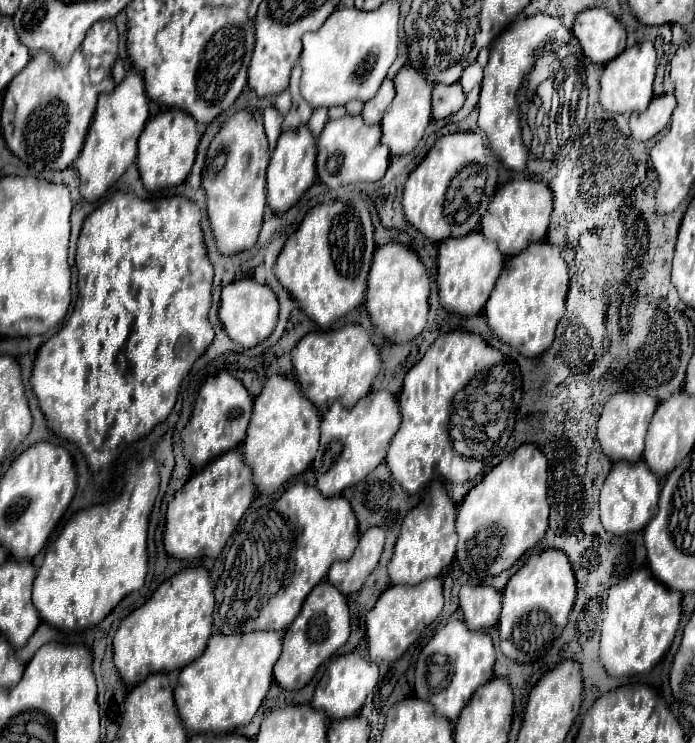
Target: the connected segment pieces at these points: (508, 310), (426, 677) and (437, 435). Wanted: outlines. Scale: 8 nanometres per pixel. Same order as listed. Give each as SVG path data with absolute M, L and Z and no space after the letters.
M536 242L510 258L498 276L484 314L492 332L526 358L540 356L554 340L556 324L564 316L568 292L568 266L562 252L548 242Z
M450 620L422 650L416 662L416 696L432 702L436 714L456 722L462 708L468 704L478 686L494 676L496 650L492 638L482 630L468 630L464 622Z
M454 330L438 336L424 354L424 358L408 370L404 378L404 388L399 394L399 406L402 423L388 448L386 464L392 472L392 478L400 482L404 492L416 494L424 486L424 480L428 480L434 472L452 482L472 480L480 472L478 468L484 468L498 454L498 450L506 446L514 430L518 394L514 394L514 386L508 384L506 356L500 350L488 346L478 334Z

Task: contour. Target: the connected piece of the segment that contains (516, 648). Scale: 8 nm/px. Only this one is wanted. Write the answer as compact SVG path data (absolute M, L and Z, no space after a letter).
M544 550L542 554L530 556L528 562L508 580L502 592L502 616L498 622L502 652L516 662L536 662L542 656L546 656L546 652L552 648L556 638L560 638L564 626L568 624L574 598L576 598L576 578L570 560L562 550Z

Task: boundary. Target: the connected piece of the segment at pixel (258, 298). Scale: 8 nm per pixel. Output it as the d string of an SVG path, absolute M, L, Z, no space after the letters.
M242 278L242 280L230 282L228 286L222 288L218 318L220 318L226 334L234 342L242 344L244 348L252 348L252 346L260 344L262 340L266 340L278 324L278 314L280 314L280 302L276 298L276 294L272 292L270 286L258 284L254 278Z

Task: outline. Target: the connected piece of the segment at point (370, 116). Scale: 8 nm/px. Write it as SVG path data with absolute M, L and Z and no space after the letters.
M386 78L378 90L378 94L374 98L370 98L368 102L364 102L364 110L362 110L362 118L368 124L378 124L382 120L382 114L386 112L386 108L390 106L394 98L394 82L390 78Z

